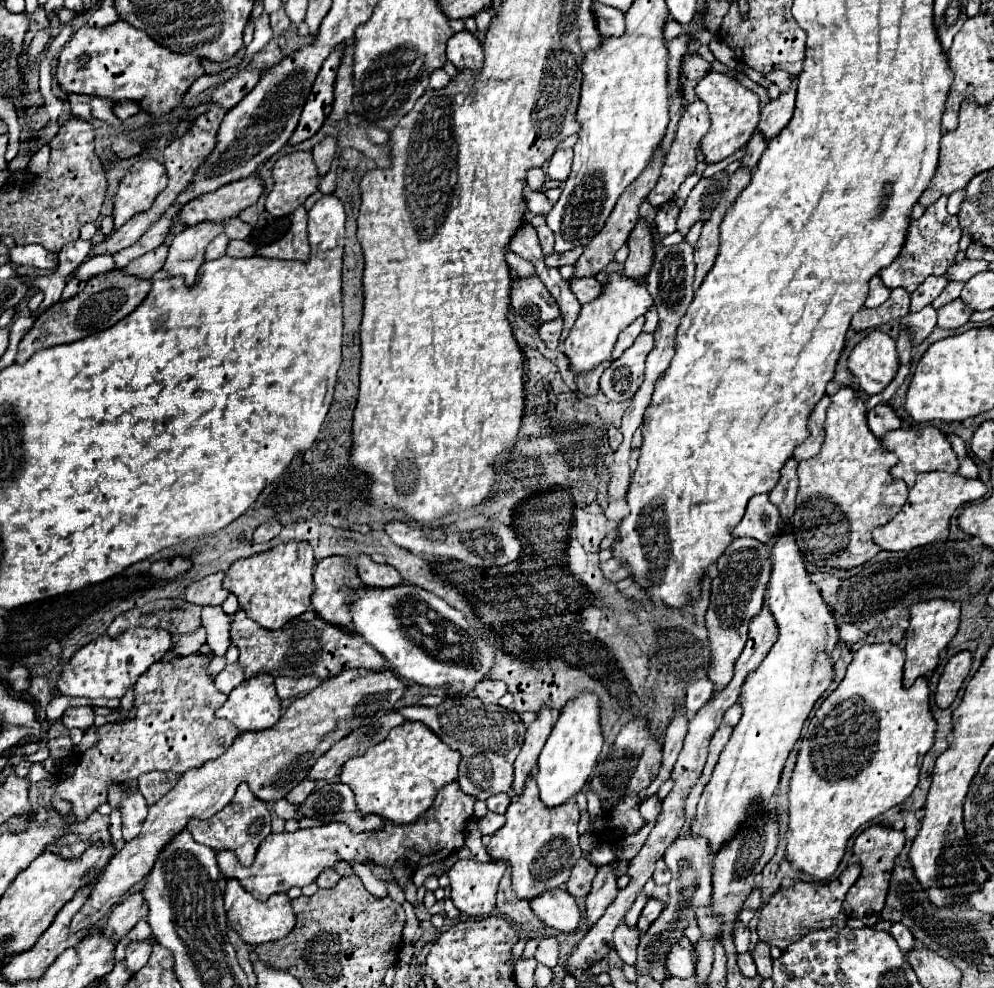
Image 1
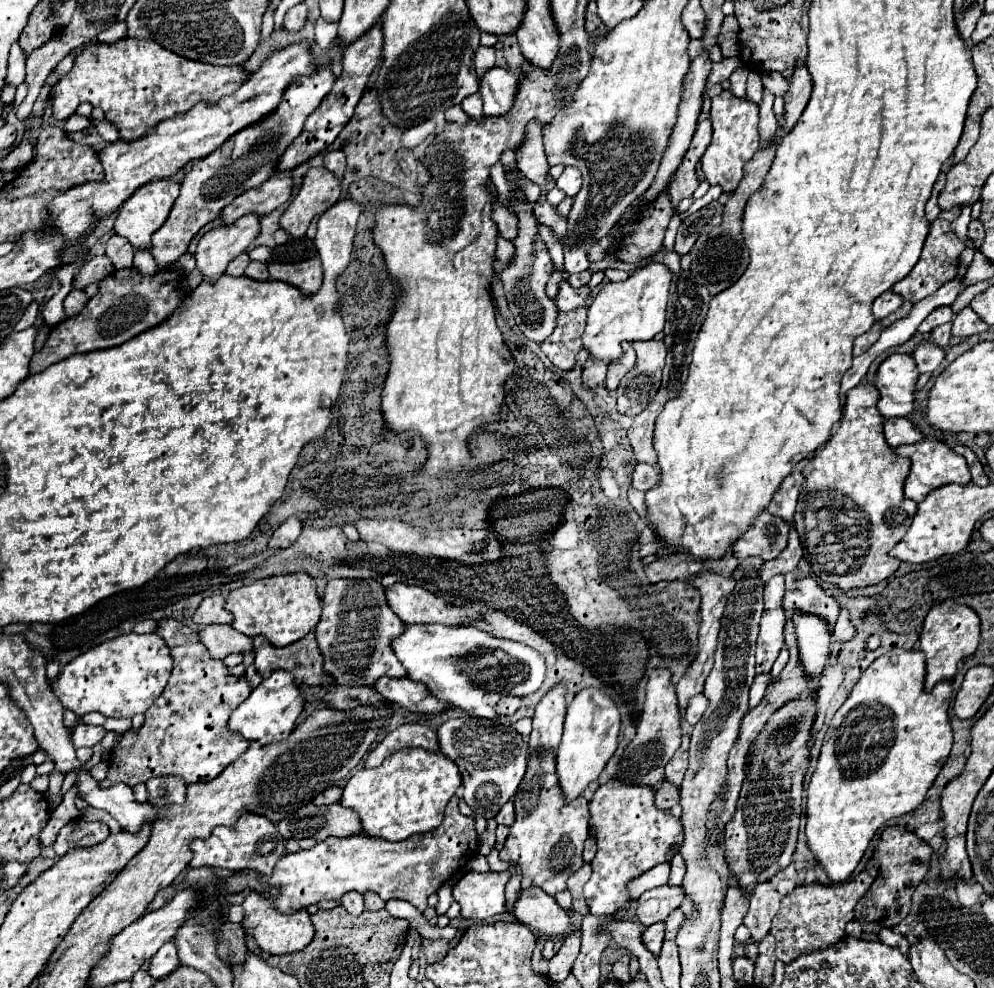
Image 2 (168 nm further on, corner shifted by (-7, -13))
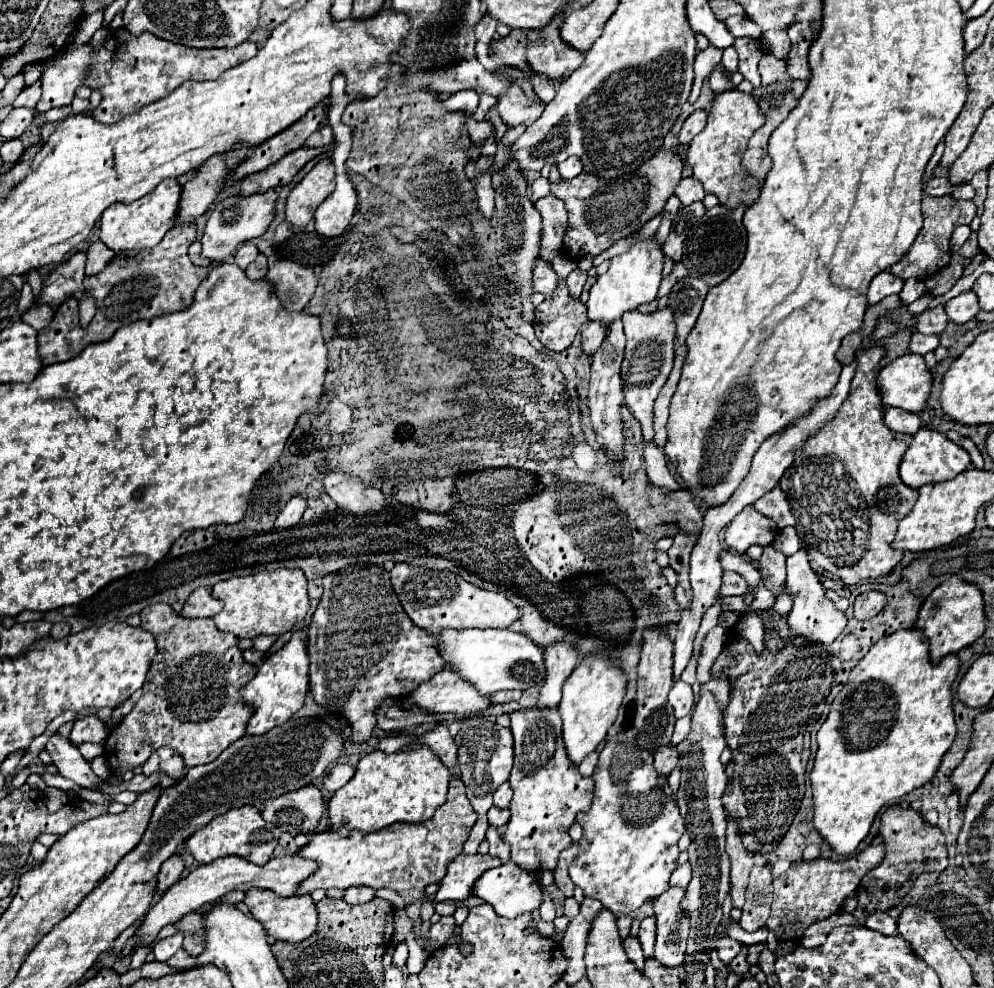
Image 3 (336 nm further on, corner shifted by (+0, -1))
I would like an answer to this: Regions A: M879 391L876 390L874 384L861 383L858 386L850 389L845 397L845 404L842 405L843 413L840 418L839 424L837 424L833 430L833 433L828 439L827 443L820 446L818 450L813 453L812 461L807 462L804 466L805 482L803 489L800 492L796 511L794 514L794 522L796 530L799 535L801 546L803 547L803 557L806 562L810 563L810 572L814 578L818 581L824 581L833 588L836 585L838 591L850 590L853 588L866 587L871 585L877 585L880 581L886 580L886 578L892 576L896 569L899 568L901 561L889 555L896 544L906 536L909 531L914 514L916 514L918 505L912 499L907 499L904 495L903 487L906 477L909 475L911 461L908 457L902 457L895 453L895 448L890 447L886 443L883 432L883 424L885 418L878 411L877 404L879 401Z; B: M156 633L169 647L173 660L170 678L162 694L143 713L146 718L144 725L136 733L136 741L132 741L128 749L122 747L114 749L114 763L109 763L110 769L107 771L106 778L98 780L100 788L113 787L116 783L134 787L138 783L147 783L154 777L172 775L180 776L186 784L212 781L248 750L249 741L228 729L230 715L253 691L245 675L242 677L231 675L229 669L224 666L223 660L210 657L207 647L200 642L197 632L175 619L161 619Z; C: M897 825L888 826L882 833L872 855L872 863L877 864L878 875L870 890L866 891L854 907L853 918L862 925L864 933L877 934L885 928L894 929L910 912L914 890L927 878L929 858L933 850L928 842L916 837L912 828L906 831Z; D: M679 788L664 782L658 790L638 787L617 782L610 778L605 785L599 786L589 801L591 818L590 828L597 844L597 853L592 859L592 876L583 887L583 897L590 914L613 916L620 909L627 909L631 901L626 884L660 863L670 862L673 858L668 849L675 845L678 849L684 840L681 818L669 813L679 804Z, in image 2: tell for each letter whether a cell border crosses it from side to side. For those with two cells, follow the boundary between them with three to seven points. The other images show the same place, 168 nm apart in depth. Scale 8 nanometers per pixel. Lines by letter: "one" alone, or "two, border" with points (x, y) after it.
A: one
B: one
C: one
D: two, border (655, 790), (654, 804), (668, 812)

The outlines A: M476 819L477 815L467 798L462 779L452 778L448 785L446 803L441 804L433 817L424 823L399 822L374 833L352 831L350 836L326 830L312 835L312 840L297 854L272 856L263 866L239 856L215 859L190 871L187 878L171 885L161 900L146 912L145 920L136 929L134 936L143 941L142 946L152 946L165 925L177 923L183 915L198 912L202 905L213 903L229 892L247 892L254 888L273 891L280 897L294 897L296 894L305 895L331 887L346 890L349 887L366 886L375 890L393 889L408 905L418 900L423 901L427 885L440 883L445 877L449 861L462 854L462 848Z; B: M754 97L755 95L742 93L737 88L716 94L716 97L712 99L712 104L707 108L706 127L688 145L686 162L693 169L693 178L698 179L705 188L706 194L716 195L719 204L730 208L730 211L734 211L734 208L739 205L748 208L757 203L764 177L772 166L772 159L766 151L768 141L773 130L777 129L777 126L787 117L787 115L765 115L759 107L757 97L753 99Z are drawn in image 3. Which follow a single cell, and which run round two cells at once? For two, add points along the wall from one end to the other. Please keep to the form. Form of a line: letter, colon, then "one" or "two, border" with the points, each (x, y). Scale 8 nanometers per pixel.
A: two, border (297, 854), (304, 858), (313, 859), (317, 863), (316, 869), (297, 888), (297, 893)
B: two, border (765, 115), (765, 121), (750, 137), (741, 156), (741, 165), (762, 181)

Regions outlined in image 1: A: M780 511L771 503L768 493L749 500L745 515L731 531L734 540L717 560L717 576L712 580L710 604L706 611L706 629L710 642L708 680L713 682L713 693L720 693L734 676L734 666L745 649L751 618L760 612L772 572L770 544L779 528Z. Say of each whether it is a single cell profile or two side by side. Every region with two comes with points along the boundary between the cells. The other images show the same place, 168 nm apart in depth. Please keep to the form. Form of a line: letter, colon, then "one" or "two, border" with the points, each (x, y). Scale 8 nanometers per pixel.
A: two, border (734, 538), (740, 536), (753, 537), (758, 541), (769, 544)

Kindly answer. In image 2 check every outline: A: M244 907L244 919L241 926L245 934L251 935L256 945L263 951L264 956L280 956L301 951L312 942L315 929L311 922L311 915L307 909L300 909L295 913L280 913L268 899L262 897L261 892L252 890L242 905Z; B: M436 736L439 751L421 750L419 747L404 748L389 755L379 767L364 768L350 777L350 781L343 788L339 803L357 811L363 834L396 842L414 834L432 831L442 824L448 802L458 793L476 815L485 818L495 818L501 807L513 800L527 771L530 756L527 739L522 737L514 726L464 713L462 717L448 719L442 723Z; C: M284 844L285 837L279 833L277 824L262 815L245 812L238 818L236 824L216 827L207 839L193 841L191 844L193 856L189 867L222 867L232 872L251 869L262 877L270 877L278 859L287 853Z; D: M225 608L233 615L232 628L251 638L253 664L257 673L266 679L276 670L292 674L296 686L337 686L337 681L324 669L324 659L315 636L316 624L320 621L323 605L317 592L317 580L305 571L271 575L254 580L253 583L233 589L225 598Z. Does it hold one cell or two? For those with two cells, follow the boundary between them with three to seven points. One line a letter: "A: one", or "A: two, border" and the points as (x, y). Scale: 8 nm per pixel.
A: one
B: two, border (438, 751), (449, 757), (457, 766), (462, 779), (459, 793)
C: one
D: two, border (314, 630), (310, 630), (294, 642), (280, 647), (271, 644), (262, 634), (250, 637)

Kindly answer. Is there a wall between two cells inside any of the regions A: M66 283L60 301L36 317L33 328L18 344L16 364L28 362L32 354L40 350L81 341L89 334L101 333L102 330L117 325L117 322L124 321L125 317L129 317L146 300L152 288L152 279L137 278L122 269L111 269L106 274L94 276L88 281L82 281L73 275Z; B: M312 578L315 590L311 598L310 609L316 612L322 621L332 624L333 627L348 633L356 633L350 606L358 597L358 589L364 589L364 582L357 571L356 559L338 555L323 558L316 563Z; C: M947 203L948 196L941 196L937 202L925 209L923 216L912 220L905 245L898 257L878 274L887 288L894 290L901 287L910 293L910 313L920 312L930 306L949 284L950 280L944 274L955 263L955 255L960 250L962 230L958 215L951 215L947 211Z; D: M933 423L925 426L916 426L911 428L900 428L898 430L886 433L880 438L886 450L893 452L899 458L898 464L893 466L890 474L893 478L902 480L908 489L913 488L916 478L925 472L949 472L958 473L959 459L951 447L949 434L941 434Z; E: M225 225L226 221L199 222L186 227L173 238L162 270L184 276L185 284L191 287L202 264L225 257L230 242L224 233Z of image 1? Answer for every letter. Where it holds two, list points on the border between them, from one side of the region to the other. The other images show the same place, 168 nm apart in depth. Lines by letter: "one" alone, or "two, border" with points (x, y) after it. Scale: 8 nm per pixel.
A: two, border (86, 281), (83, 288), (75, 295), (60, 301)
B: one
C: two, border (943, 275), (928, 276), (910, 293)
D: one
E: two, border (223, 233), (219, 233), (206, 246), (205, 261)

